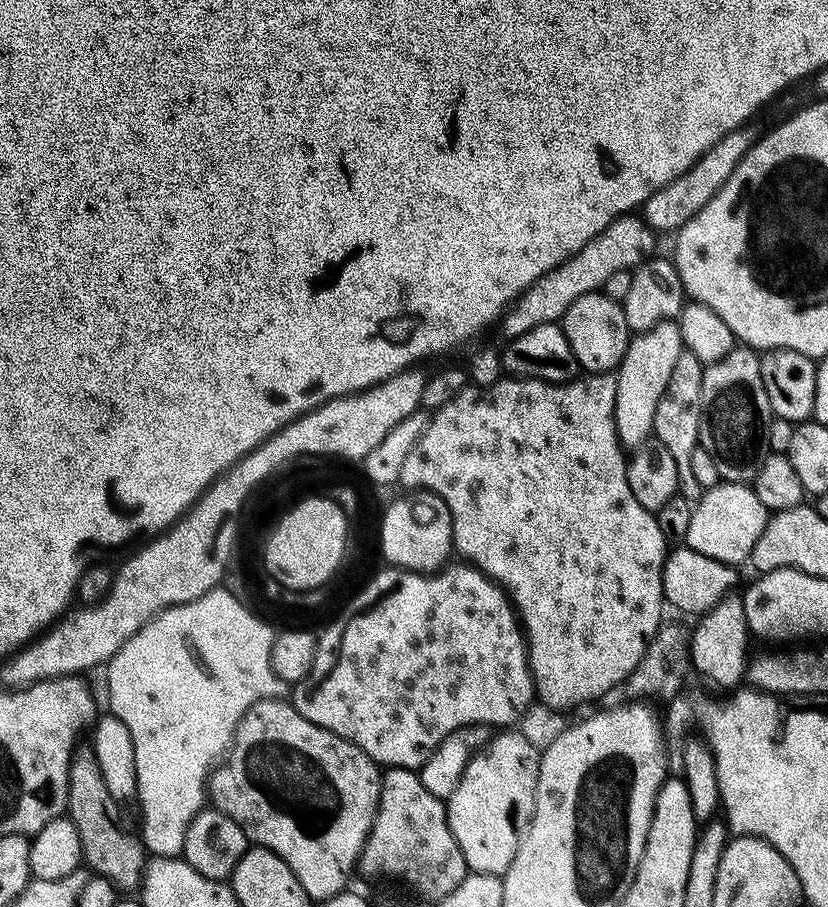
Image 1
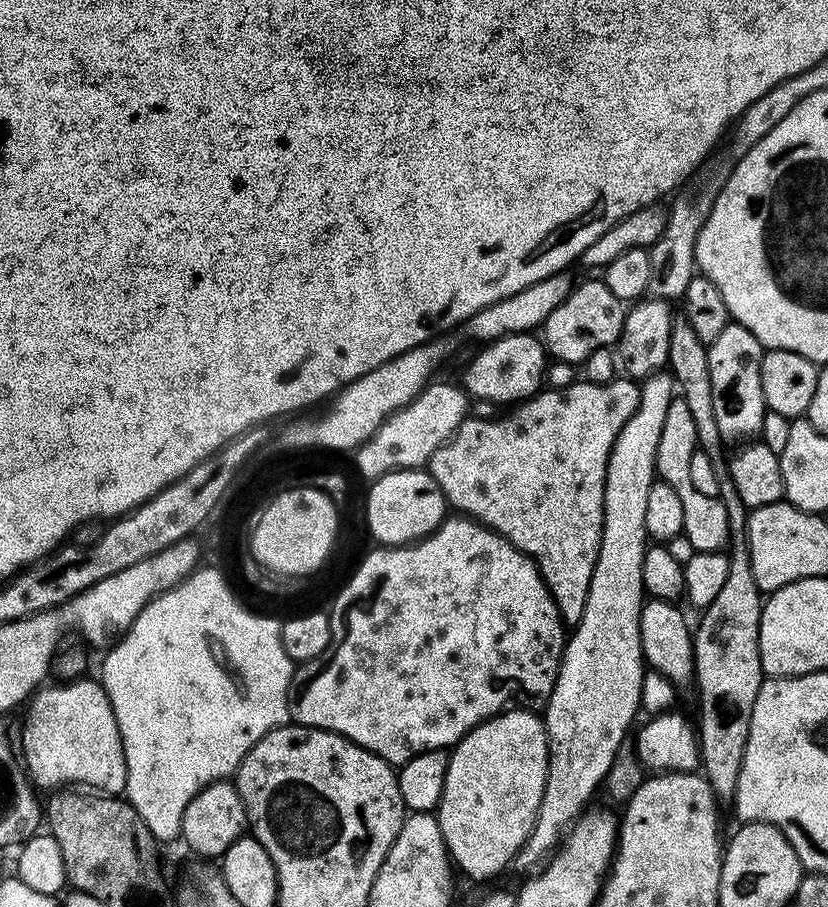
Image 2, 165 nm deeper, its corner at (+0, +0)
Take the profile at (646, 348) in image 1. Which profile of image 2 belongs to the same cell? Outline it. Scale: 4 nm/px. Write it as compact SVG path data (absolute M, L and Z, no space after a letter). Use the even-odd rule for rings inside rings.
M661 370L647 377L640 384L638 408L634 410L626 426L622 426L608 455L604 483L604 525L598 558L594 562L594 574L590 578L590 590L586 594L586 606L582 610L582 618L567 637L564 657L560 660L560 669L556 675L556 685L548 699L548 707L542 712L544 728L548 732L546 790L542 794L536 825L528 835L526 843L520 847L520 853L514 861L515 867L535 869L551 857L572 821L589 807L588 799L595 794L596 787L599 789L605 783L618 746L629 735L628 727L631 726L636 711L641 711L646 673L640 641L640 615L646 603L642 562L650 547L650 537L646 530L646 501L650 495L650 486L658 480L656 475L658 438L662 436L666 410L670 410L673 398L674 381L671 371Z

